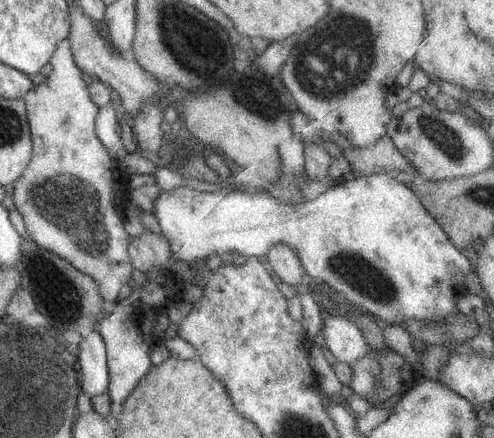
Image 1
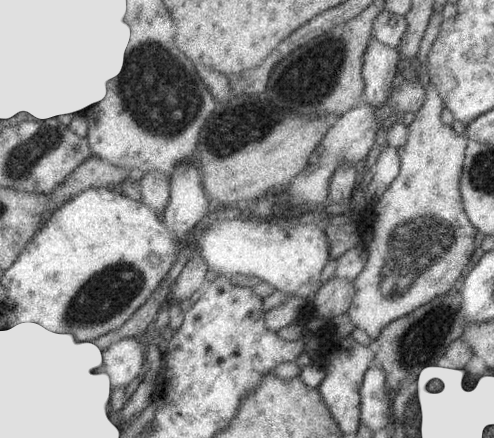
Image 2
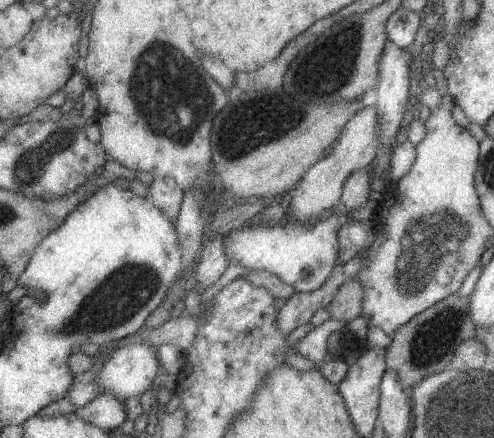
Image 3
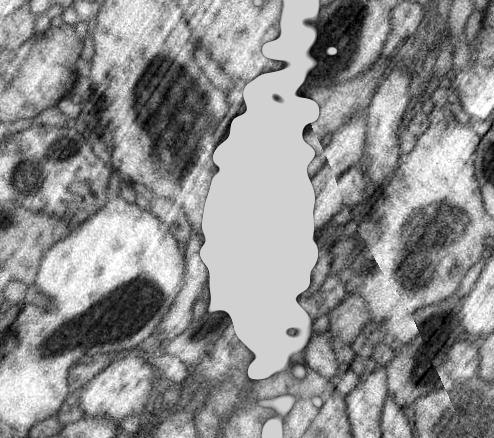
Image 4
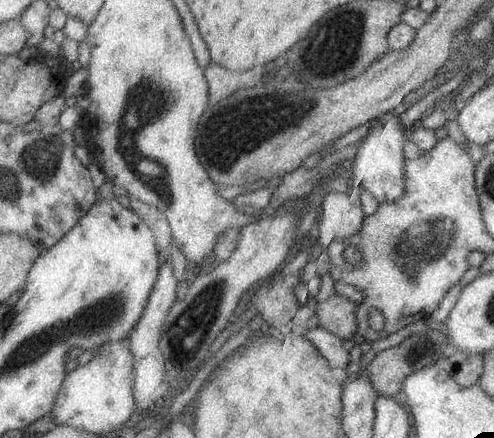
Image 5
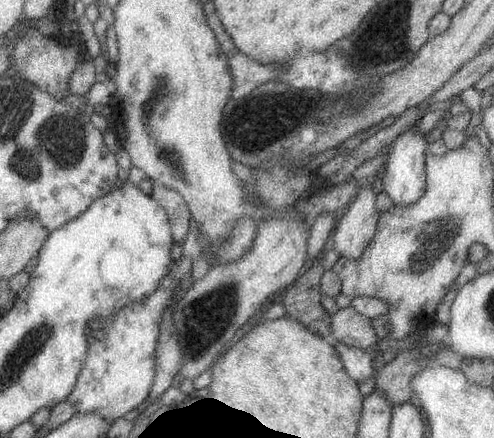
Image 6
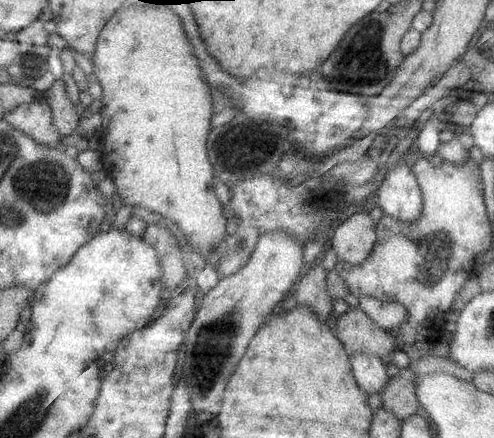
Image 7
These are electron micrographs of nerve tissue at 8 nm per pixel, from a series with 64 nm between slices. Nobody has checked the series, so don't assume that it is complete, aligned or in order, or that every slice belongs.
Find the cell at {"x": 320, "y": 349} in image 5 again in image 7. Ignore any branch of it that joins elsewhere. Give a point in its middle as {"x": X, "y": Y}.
{"x": 369, "y": 371}

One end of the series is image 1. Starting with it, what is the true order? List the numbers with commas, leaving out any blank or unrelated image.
1, 2, 3, 4, 5, 6, 7

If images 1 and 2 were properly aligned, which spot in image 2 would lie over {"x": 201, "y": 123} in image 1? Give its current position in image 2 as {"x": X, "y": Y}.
{"x": 292, "y": 159}

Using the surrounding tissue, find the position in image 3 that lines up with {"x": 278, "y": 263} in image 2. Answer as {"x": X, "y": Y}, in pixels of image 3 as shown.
{"x": 295, "y": 260}

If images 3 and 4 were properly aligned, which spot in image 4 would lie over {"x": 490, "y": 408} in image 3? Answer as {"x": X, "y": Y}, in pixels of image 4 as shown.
{"x": 482, "y": 411}

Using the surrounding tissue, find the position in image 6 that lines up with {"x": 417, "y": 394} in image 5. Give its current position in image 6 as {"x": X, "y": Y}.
{"x": 436, "y": 392}

